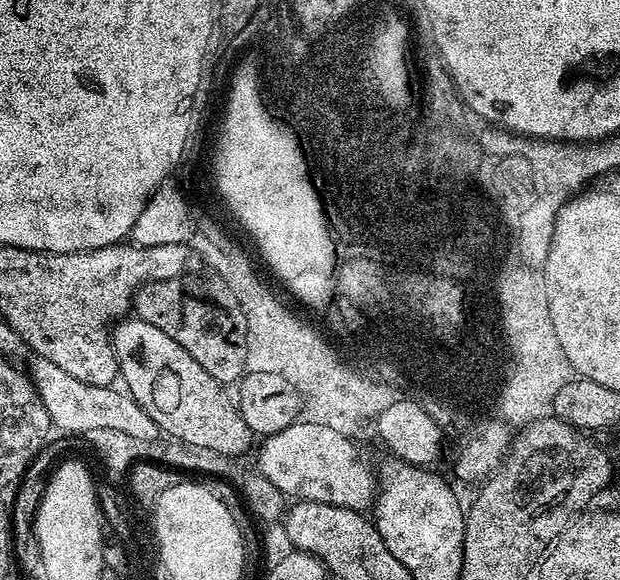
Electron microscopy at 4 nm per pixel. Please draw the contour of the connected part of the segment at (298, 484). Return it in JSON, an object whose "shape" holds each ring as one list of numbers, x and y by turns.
{"shape":[[305,420,295,421,285,431,266,434,259,445,259,465,257,471,265,479,273,482,277,490,287,499,312,501,313,503,335,504,337,507,367,511,374,506,377,496,377,469,371,466,369,458,363,454,364,446,358,440,347,438,332,428]]}

